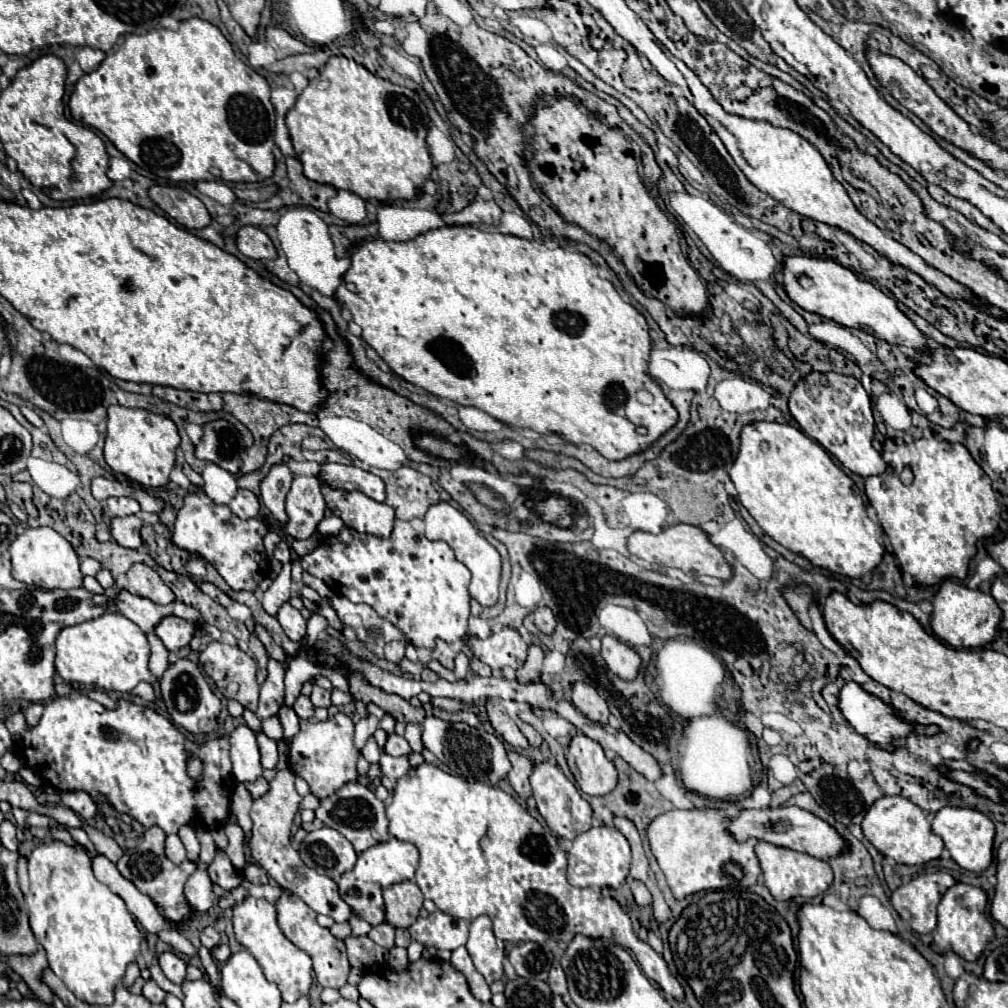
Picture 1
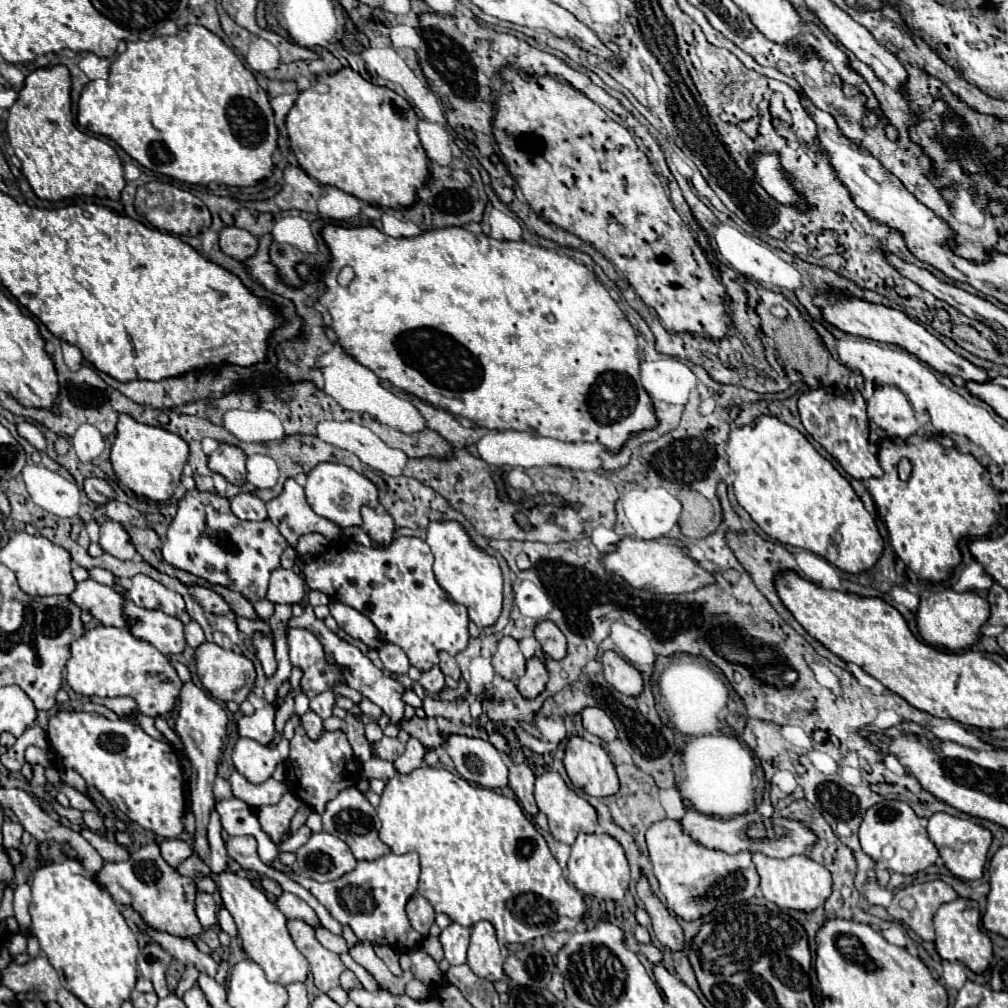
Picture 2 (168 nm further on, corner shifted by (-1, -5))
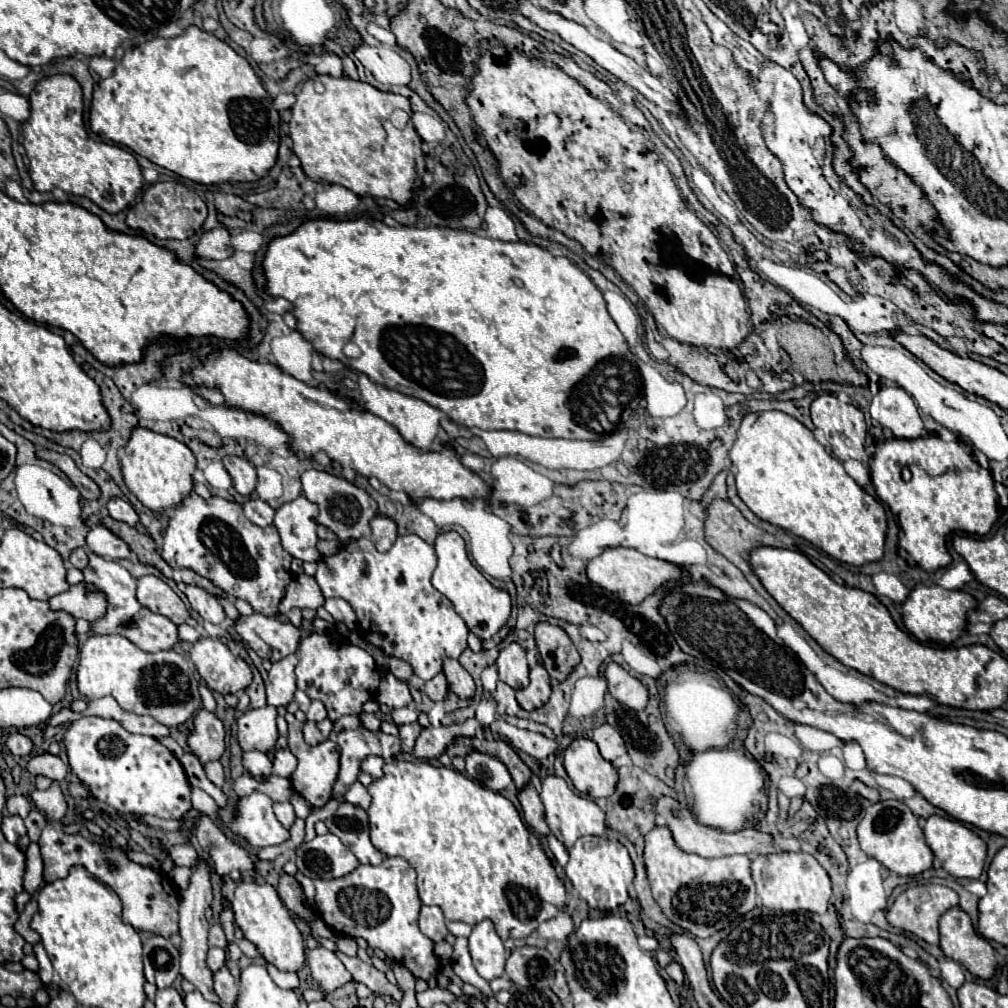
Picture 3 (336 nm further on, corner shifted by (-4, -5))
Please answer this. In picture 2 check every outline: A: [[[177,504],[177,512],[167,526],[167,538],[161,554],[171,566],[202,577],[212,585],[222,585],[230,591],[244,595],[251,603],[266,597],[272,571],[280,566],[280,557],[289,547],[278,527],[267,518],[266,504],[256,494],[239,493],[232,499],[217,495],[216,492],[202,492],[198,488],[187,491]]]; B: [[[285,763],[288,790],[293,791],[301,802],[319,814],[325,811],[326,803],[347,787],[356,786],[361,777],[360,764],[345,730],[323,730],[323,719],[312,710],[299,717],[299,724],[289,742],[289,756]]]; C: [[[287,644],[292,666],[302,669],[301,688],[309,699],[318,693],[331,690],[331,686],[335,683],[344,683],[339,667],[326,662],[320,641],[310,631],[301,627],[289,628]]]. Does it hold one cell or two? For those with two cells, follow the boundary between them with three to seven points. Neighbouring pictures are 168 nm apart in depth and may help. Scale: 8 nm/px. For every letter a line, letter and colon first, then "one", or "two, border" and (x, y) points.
A: two, border (229, 501), (230, 509), (239, 518), (254, 521), (267, 518)
B: two, border (300, 723), (312, 739), (317, 738), (323, 730)
C: one

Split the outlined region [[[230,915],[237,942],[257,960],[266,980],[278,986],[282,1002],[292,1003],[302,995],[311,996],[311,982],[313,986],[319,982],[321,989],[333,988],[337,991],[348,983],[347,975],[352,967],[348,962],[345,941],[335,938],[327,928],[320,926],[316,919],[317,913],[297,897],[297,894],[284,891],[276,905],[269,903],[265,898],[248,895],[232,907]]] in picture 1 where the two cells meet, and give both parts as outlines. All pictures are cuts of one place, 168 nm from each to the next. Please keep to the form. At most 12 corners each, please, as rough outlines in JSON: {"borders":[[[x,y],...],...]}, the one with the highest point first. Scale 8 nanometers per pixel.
{"borders":[[[284,891],[278,926],[311,958],[315,984],[337,991],[352,968],[345,941]],[[245,896],[230,910],[282,1002],[311,996],[309,955],[278,926],[276,905]]]}

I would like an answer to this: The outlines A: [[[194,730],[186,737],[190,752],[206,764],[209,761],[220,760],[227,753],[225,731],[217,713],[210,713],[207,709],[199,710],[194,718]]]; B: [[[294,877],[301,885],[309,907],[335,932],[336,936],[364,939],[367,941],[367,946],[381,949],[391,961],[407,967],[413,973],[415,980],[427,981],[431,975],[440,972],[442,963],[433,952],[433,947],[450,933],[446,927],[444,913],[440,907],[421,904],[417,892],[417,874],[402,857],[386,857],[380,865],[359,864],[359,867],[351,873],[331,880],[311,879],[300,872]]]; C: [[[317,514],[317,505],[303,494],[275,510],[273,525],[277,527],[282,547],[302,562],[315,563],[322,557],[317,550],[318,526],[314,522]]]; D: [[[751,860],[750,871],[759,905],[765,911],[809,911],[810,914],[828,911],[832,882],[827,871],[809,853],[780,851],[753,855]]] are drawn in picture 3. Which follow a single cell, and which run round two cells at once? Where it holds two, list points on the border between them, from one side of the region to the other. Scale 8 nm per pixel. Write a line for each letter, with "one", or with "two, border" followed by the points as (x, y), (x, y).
A: one
B: two, border (422, 905), (417, 918), (418, 928), (434, 943)
C: one
D: one

